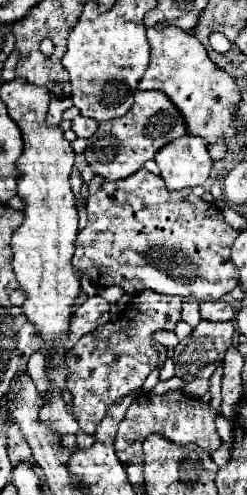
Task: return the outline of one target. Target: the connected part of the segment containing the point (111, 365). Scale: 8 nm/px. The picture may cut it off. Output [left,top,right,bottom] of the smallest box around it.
[66,291,182,435]

